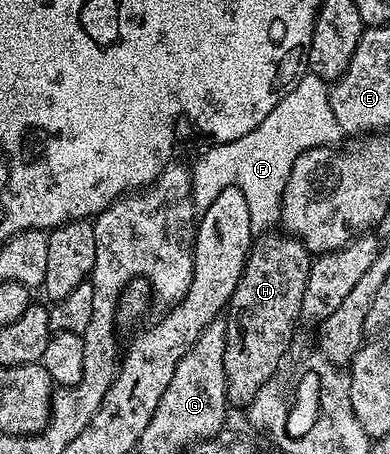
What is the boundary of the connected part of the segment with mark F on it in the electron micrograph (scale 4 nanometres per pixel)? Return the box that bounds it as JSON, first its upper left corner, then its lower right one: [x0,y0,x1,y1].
[190,71,341,231]

